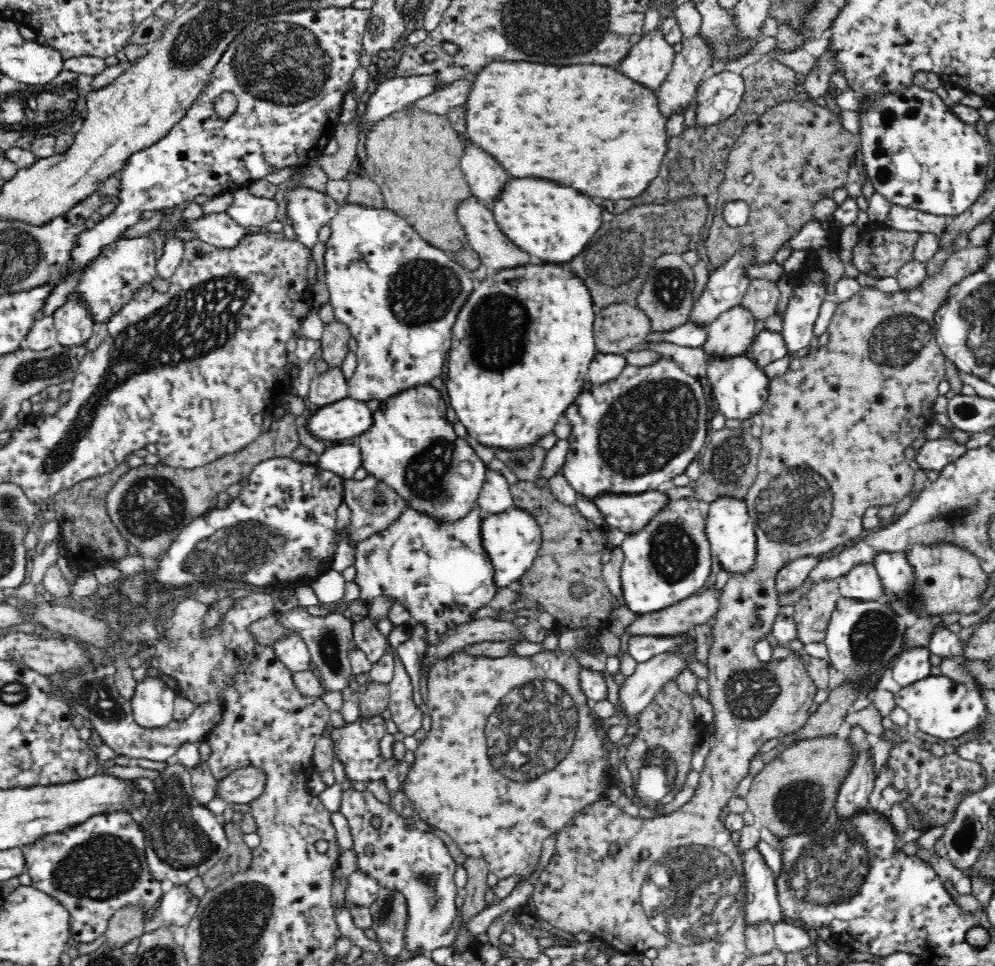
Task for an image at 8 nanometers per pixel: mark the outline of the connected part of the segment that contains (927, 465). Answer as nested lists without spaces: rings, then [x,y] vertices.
[[[938,438],[938,440],[927,440],[915,452],[915,465],[922,470],[934,469],[939,472],[942,467],[960,455],[966,450],[966,444],[956,442],[952,438]]]

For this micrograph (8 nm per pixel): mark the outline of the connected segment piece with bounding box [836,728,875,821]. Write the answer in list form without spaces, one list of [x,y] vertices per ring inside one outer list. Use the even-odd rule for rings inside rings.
[[[860,728],[851,730],[850,739],[859,750],[859,758],[839,790],[836,812],[841,821],[866,813],[869,795],[875,787],[874,762],[870,755],[873,739]]]

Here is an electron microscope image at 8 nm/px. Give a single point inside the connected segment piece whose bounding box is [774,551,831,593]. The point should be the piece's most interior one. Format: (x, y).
(792, 573)

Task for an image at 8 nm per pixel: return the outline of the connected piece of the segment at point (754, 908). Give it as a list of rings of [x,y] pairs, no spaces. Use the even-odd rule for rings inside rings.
[[[758,845],[742,850],[740,855],[742,880],[747,890],[744,908],[746,923],[770,919],[775,924],[783,918],[775,872],[766,864]]]

